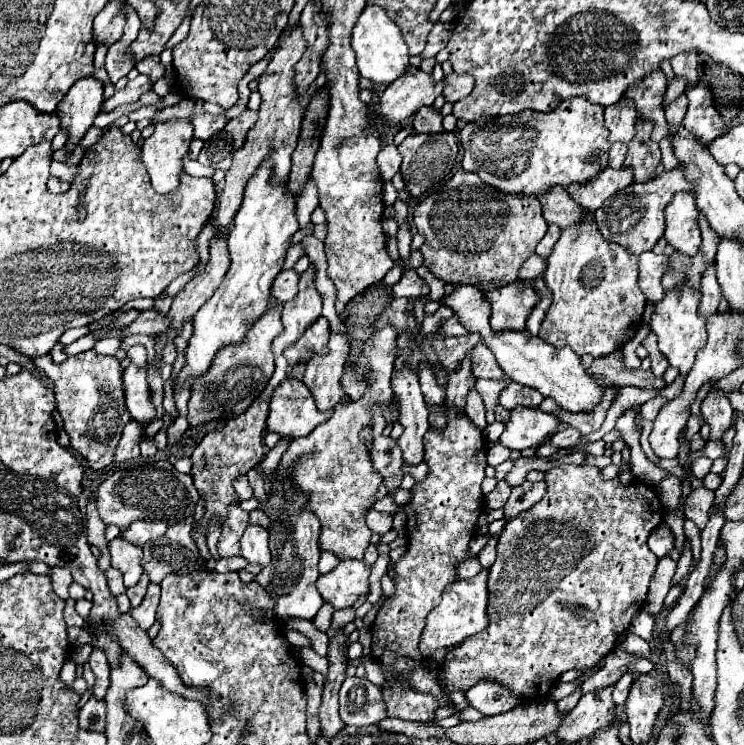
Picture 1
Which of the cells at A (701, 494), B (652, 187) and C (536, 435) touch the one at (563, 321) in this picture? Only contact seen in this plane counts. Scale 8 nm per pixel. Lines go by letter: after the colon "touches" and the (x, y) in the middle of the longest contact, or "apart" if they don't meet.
A: apart
B: touches (611, 242)
C: apart

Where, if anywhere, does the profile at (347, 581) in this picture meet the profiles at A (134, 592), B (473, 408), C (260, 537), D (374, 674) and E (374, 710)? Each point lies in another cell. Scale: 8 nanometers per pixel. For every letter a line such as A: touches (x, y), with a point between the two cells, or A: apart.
A: apart
B: apart
C: apart
D: apart
E: apart

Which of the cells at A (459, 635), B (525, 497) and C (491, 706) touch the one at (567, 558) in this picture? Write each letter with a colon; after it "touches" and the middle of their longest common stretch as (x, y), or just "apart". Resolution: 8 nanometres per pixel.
A: touches (486, 610)
B: touches (533, 504)
C: touches (498, 682)

